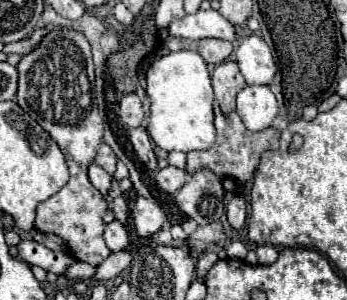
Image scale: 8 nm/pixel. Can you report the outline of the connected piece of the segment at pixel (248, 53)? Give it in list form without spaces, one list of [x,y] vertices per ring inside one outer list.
[[[255,34],[241,40],[235,52],[235,62],[239,64],[239,72],[249,86],[269,84],[277,72],[271,49],[263,42],[263,38]]]

